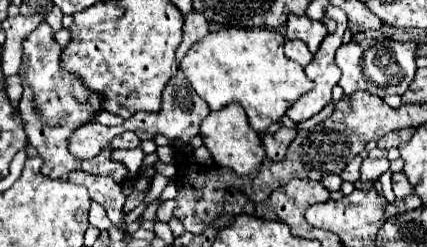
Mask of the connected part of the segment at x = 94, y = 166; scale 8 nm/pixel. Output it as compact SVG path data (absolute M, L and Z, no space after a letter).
M40 23L26 39L24 39L24 57L18 75L22 77L24 93L18 105L18 113L24 121L24 131L28 135L28 143L38 151L44 159L42 173L52 179L66 179L70 171L82 169L86 173L104 173L108 177L126 177L126 165L114 163L110 159L112 149L104 149L90 161L78 161L68 153L68 139L74 129L88 123L88 119L100 111L102 97L92 93L82 85L82 81L60 69L60 51L62 47L54 41L54 33L46 23Z

